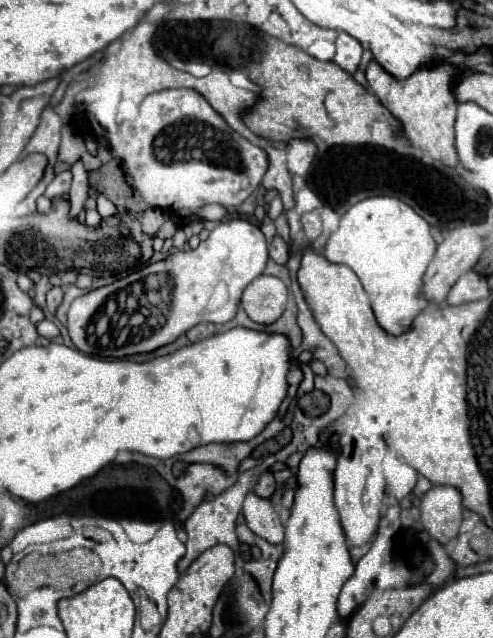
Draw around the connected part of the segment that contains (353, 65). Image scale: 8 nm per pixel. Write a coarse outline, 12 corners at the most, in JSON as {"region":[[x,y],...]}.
{"region":[[339,33],[333,61],[353,75],[366,49],[349,33]]}

